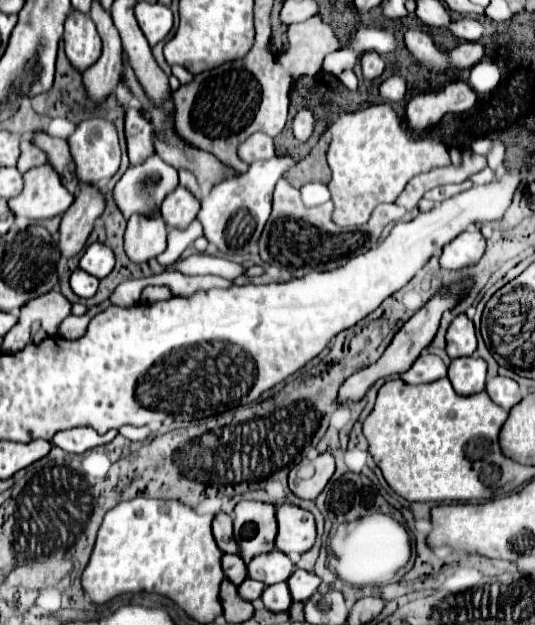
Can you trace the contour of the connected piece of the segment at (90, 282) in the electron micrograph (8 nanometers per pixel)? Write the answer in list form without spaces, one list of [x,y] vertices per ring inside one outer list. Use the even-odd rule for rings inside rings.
[[[75,269],[71,275],[71,289],[79,297],[93,297],[97,291],[97,285],[99,285],[99,279],[85,273],[83,269]]]

